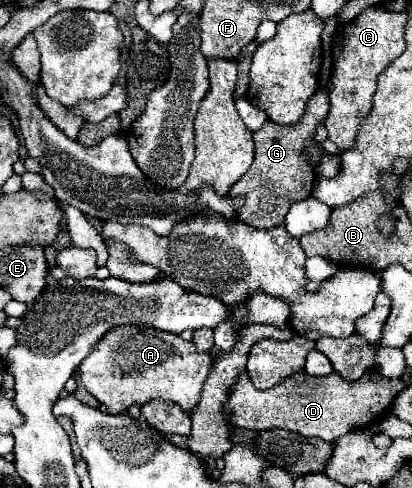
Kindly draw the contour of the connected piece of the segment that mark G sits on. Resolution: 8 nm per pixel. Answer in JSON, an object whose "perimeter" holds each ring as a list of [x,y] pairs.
{"perimeter":[[[319,89],[309,99],[305,107],[305,115],[297,123],[293,123],[293,127],[281,127],[267,121],[259,131],[253,133],[255,161],[251,163],[249,171],[229,191],[231,197],[245,195],[247,199],[237,219],[259,229],[277,227],[283,225],[287,211],[295,201],[301,201],[307,195],[311,195],[315,183],[315,171],[301,157],[301,151],[307,141],[307,129],[315,129],[325,119],[325,115],[327,115],[327,91]]]}

